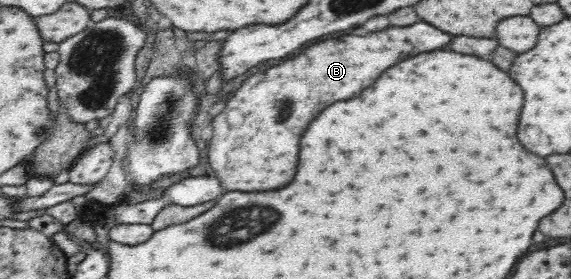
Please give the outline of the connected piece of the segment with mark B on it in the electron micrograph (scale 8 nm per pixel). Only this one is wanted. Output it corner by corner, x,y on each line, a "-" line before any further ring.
416,22
412,26
398,26
388,28
382,32
372,32
368,36
342,36
334,40
318,42
306,48
296,58
282,62
274,68
262,70
244,81
244,86
236,90
232,100
226,108
212,120
214,138
210,140
210,162
216,168
216,174
222,180
226,190
240,190
240,192
260,192
260,190
278,190
292,182
298,166
298,150
300,138
308,128
310,120
318,116
324,108
338,100
350,100
360,96
360,92
374,84
374,80
390,66
416,56
420,52
432,52
442,48
450,42
450,36
442,30
426,22

